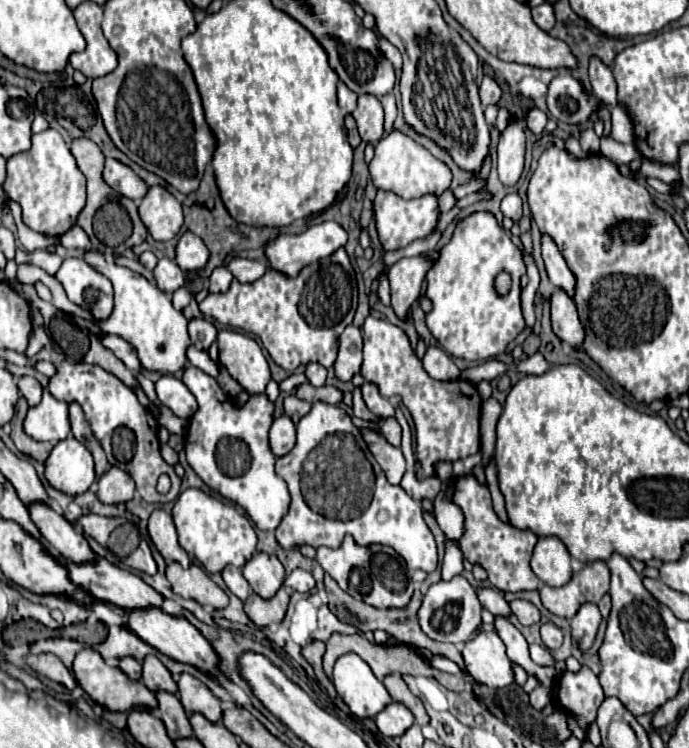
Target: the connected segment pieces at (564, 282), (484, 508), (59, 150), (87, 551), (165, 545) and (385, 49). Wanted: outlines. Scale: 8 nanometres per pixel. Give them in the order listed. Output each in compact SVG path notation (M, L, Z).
M542 235L542 259L546 263L546 273L550 277L550 283L556 287L556 289L562 289L566 291L570 297L574 297L574 287L576 287L576 279L572 275L572 271L568 269L564 257L560 255L556 243Z
M474 475L454 479L454 503L464 511L466 517L464 521L466 531L460 537L460 547L464 557L470 563L480 563L486 569L490 583L500 591L516 593L516 591L538 589L540 579L530 569L530 559L538 543L538 537L528 529L522 531L512 527L510 523L502 523L494 513L488 487L480 485Z
M46 129L32 135L32 147L8 159L8 177L4 181L4 191L10 201L22 207L22 221L42 235L60 237L64 235L80 215L86 203L86 179L74 157L64 143L62 135L54 129Z
M30 503L28 507L32 521L40 529L46 543L58 551L68 561L90 561L96 555L92 553L86 537L78 533L72 523L68 523L60 513L56 513L52 507L46 507L46 503Z
M156 509L150 515L150 521L148 521L148 533L150 533L150 539L152 539L154 547L160 551L160 555L164 559L176 561L182 567L190 565L188 553L178 543L176 527L174 527L174 521L172 521L170 513L166 513L162 509Z
M380 39L380 49L382 49L382 53L384 53L384 57L394 65L394 69L396 69L396 73L400 73L400 69L402 69L402 57L400 57L400 51L388 41L388 39Z

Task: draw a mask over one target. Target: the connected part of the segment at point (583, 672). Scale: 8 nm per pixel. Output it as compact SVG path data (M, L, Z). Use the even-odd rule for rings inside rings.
M582 667L578 673L562 673L556 683L554 703L568 715L572 715L578 727L588 729L596 721L596 709L604 701L602 685L598 677Z

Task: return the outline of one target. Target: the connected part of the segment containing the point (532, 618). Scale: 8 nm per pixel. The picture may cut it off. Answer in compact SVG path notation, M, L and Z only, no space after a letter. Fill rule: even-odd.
M514 599L510 603L510 609L512 613L518 617L518 621L522 625L534 625L540 621L540 611L530 603L530 601L524 601L524 599Z

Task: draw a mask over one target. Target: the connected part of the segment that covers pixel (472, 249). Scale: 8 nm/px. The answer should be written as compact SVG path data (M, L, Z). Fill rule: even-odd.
M476 211L460 219L452 239L442 247L434 267L426 273L426 297L432 301L432 311L426 315L428 329L454 357L466 361L488 361L498 357L526 327L520 299L520 278L524 273L526 265L520 249L510 241L492 213ZM500 271L512 275L512 291L506 297L500 297L494 289L494 277Z

